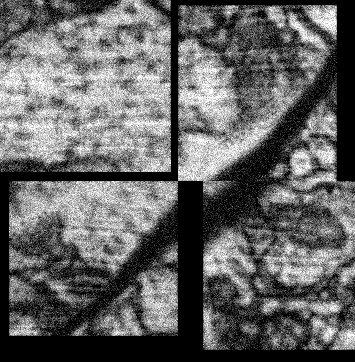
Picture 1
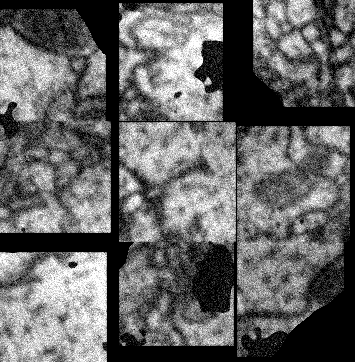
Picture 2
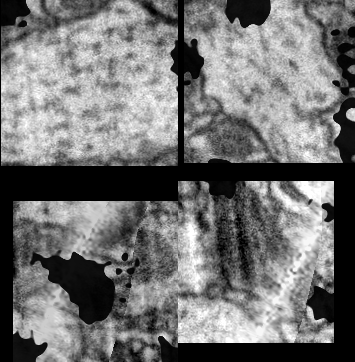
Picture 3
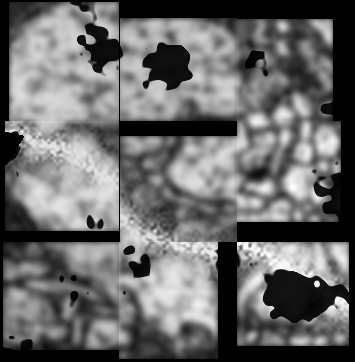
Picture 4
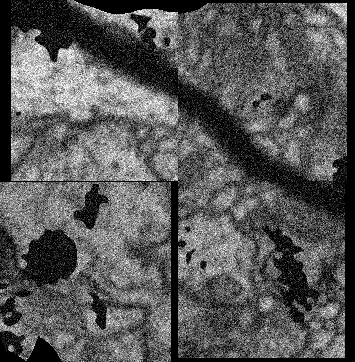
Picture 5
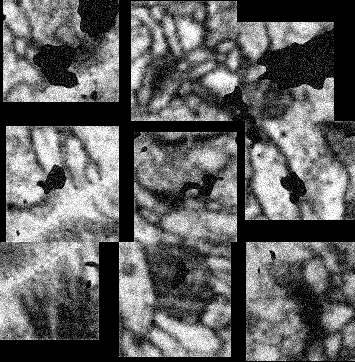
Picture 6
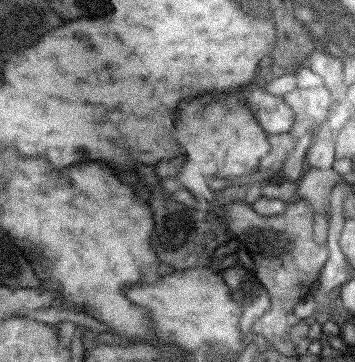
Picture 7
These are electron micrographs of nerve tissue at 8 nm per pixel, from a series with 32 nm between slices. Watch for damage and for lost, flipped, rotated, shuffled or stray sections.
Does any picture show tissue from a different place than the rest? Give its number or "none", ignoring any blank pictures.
6

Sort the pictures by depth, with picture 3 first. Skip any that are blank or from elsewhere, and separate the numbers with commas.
3, 1, 5, 2, 4, 7

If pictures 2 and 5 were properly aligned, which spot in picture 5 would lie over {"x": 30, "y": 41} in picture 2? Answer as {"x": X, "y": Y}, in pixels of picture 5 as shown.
{"x": 9, "y": 244}

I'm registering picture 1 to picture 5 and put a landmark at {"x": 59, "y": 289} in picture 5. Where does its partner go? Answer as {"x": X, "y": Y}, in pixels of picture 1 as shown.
{"x": 102, "y": 269}

